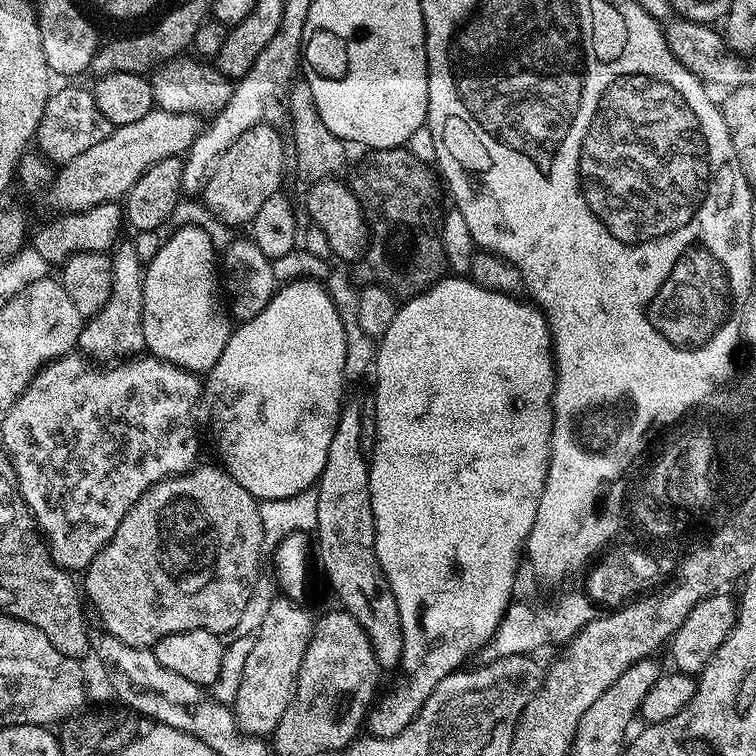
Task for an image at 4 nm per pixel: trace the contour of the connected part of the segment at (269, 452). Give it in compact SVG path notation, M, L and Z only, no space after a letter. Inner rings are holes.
M292 280L289 284L281 283L277 287L276 293L270 298L266 310L262 310L262 314L233 327L232 339L226 342L226 350L222 350L222 358L218 358L216 365L206 373L206 404L208 400L209 406L212 407L212 432L216 435L216 448L224 459L222 467L225 472L230 473L234 482L238 482L242 490L249 492L257 502L288 499L299 492L308 490L314 478L322 474L321 467L326 466L326 452L330 450L329 443L334 438L338 406L346 399L346 393L344 393L345 342L346 334L343 332L342 320L336 314L335 304L325 285L320 282L311 284L308 280L298 282Z

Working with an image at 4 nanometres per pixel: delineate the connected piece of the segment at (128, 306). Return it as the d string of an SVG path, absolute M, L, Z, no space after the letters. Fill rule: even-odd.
M117 243L110 252L112 258L112 285L110 298L98 314L87 317L80 330L81 353L112 362L117 358L131 358L145 351L142 318L144 317L144 269L145 261L140 261L140 252L132 244Z

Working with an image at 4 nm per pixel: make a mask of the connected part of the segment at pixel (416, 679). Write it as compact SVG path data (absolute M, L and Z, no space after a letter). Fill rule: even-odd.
M441 278L431 288L418 295L405 299L394 314L394 322L390 322L390 330L379 337L376 350L374 373L376 372L376 424L377 444L371 459L368 473L370 474L370 502L374 510L376 523L376 553L378 562L390 582L390 590L394 590L394 598L398 602L398 614L402 622L404 649L400 659L400 668L405 672L404 681L397 686L396 692L381 695L366 717L366 728L377 740L389 740L419 714L421 706L430 698L434 686L442 682L442 678L457 671L467 656L475 657L482 645L498 630L508 605L513 603L512 591L516 588L516 567L522 564L522 549L527 545L528 535L534 526L534 518L538 514L538 502L542 490L546 486L548 463L552 453L551 443L536 436L536 420L551 413L552 391L556 389L558 364L554 359L552 331L548 328L548 319L535 303L527 299L516 300L515 295L506 292L495 292L483 288L471 278Z

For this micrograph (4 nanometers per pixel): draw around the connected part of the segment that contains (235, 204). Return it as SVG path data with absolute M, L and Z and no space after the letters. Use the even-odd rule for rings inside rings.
M268 122L255 124L250 130L246 130L246 134L242 134L242 138L238 138L238 142L234 142L234 146L230 146L230 150L226 150L226 154L222 154L216 159L210 178L204 184L203 203L225 226L251 225L254 214L258 214L258 210L264 205L266 198L275 196L281 191L280 183L284 180L284 152L286 156L286 140L285 137L284 140L280 137L278 129L271 128Z

